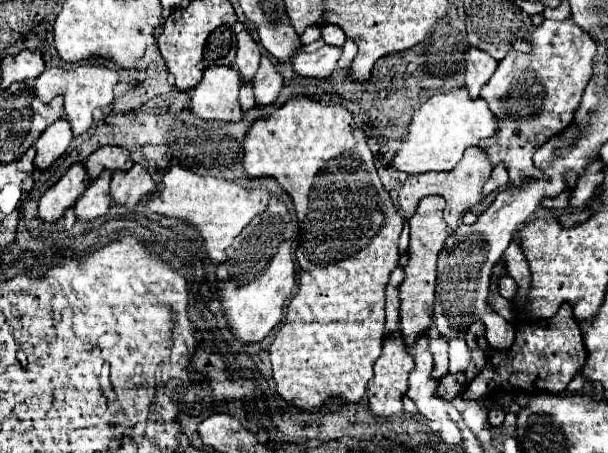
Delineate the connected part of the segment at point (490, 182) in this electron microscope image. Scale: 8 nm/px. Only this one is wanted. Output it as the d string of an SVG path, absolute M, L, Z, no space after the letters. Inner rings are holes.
M503 164L495 166L495 170L491 172L491 176L487 178L487 182L485 182L485 186L483 186L483 198L485 198L487 194L491 194L491 192L503 188L503 186L507 184L507 180L509 180L509 176L507 176L505 166L503 166Z

